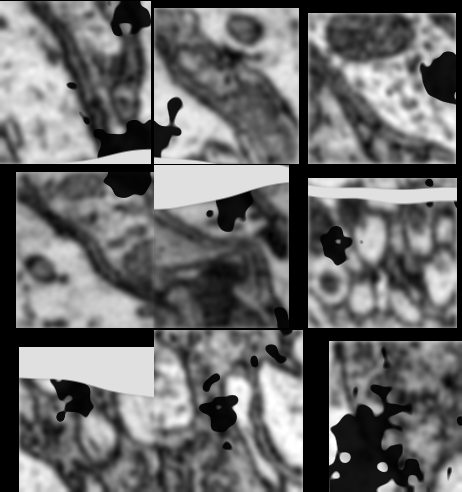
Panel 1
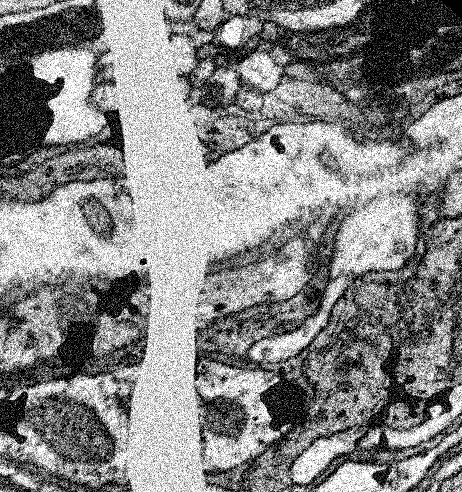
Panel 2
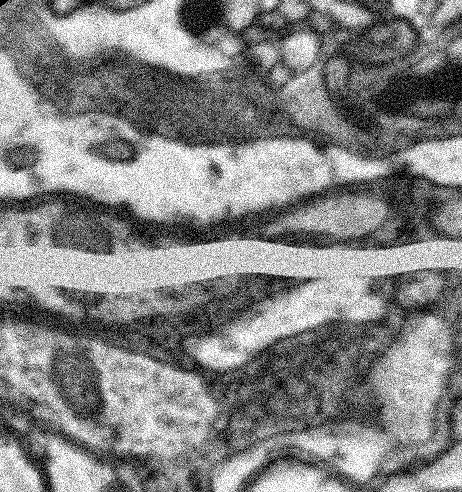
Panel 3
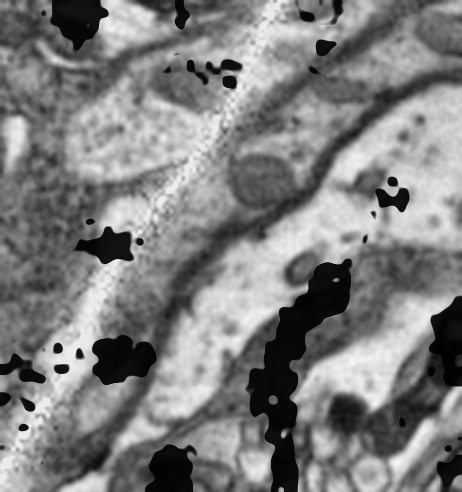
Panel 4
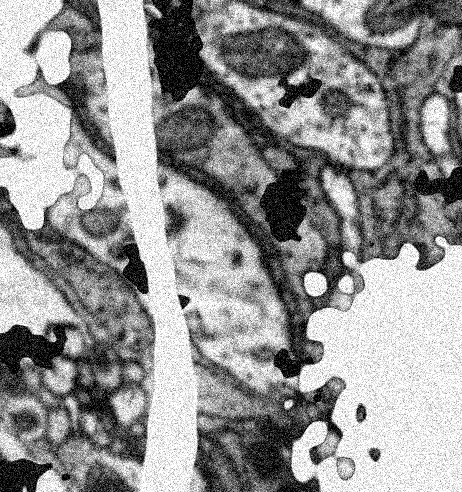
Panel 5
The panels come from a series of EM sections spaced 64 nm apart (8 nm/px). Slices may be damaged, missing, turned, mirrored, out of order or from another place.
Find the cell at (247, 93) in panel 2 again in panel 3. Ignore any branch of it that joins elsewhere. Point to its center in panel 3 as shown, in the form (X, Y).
(280, 74)

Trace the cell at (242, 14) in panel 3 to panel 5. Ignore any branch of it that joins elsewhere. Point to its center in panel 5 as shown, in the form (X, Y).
(59, 375)

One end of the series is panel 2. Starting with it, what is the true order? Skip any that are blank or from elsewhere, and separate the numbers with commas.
2, 5, 1, 4, 3

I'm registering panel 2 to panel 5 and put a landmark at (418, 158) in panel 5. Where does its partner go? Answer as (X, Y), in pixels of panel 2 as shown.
(319, 420)

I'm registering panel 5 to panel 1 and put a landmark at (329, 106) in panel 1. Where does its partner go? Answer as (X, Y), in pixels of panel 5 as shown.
(219, 121)

